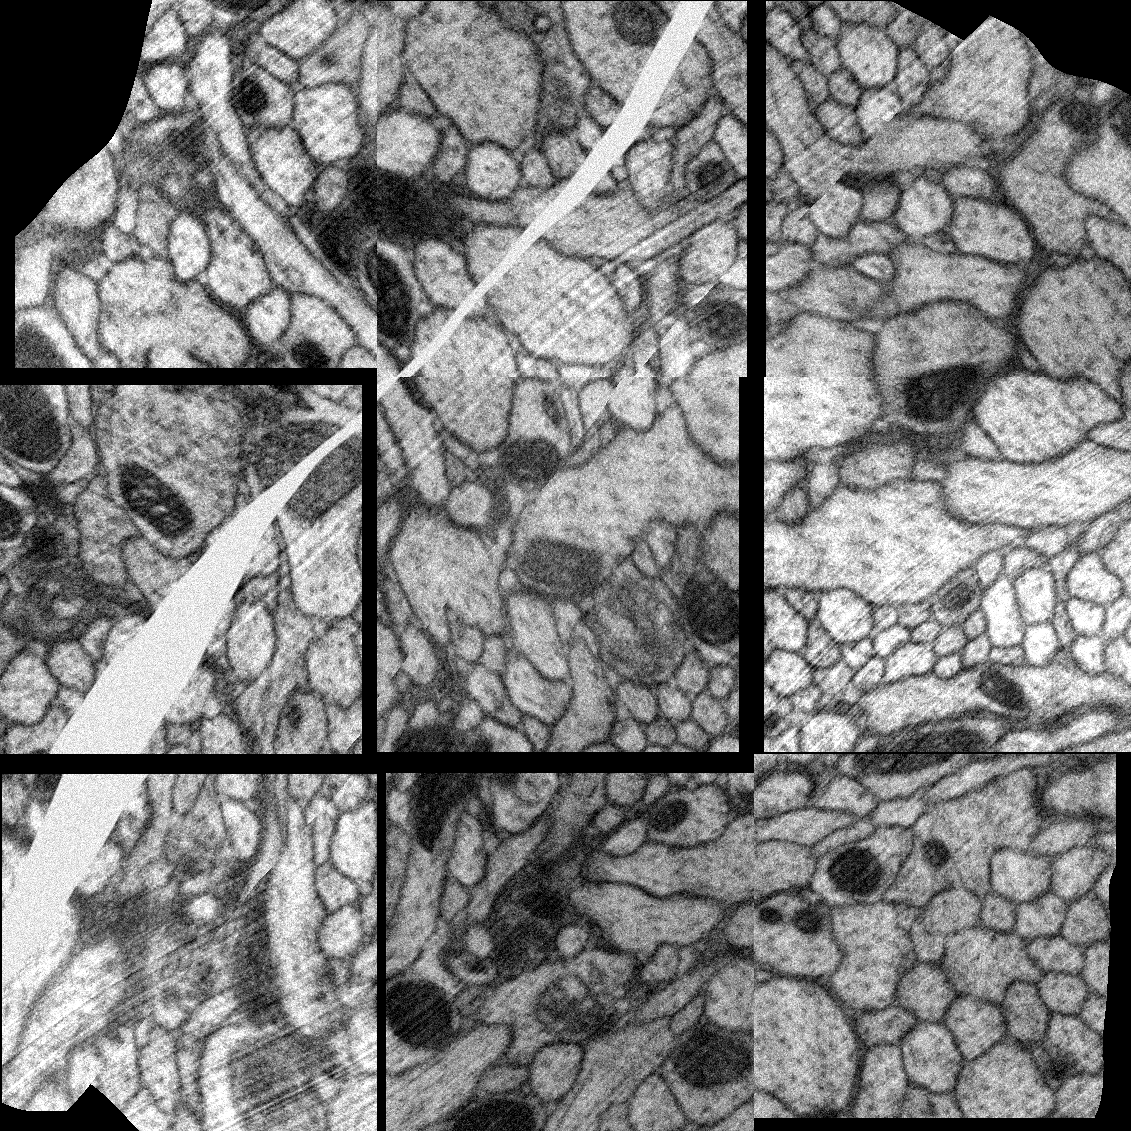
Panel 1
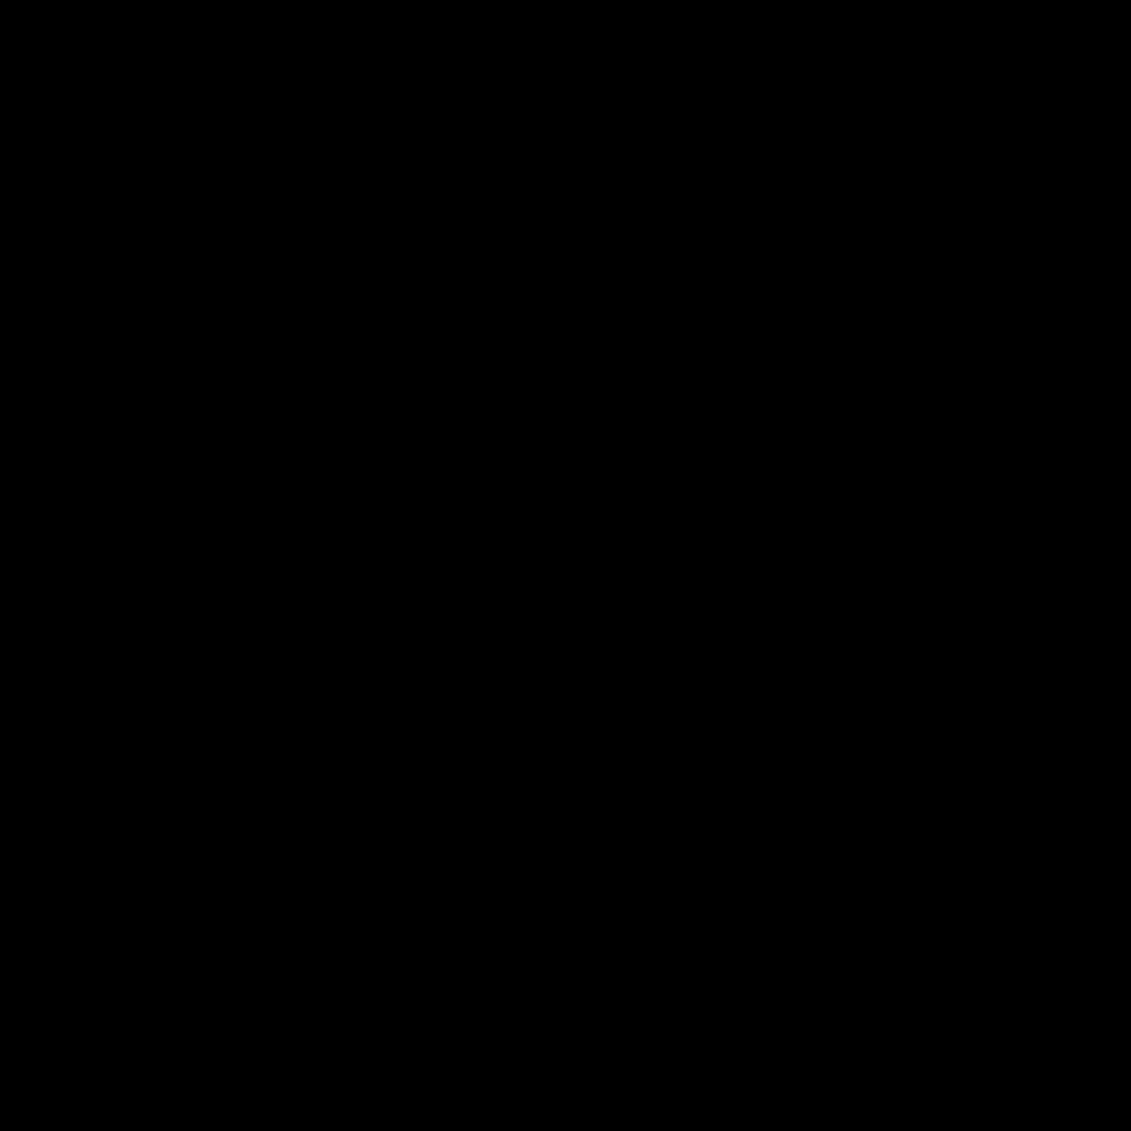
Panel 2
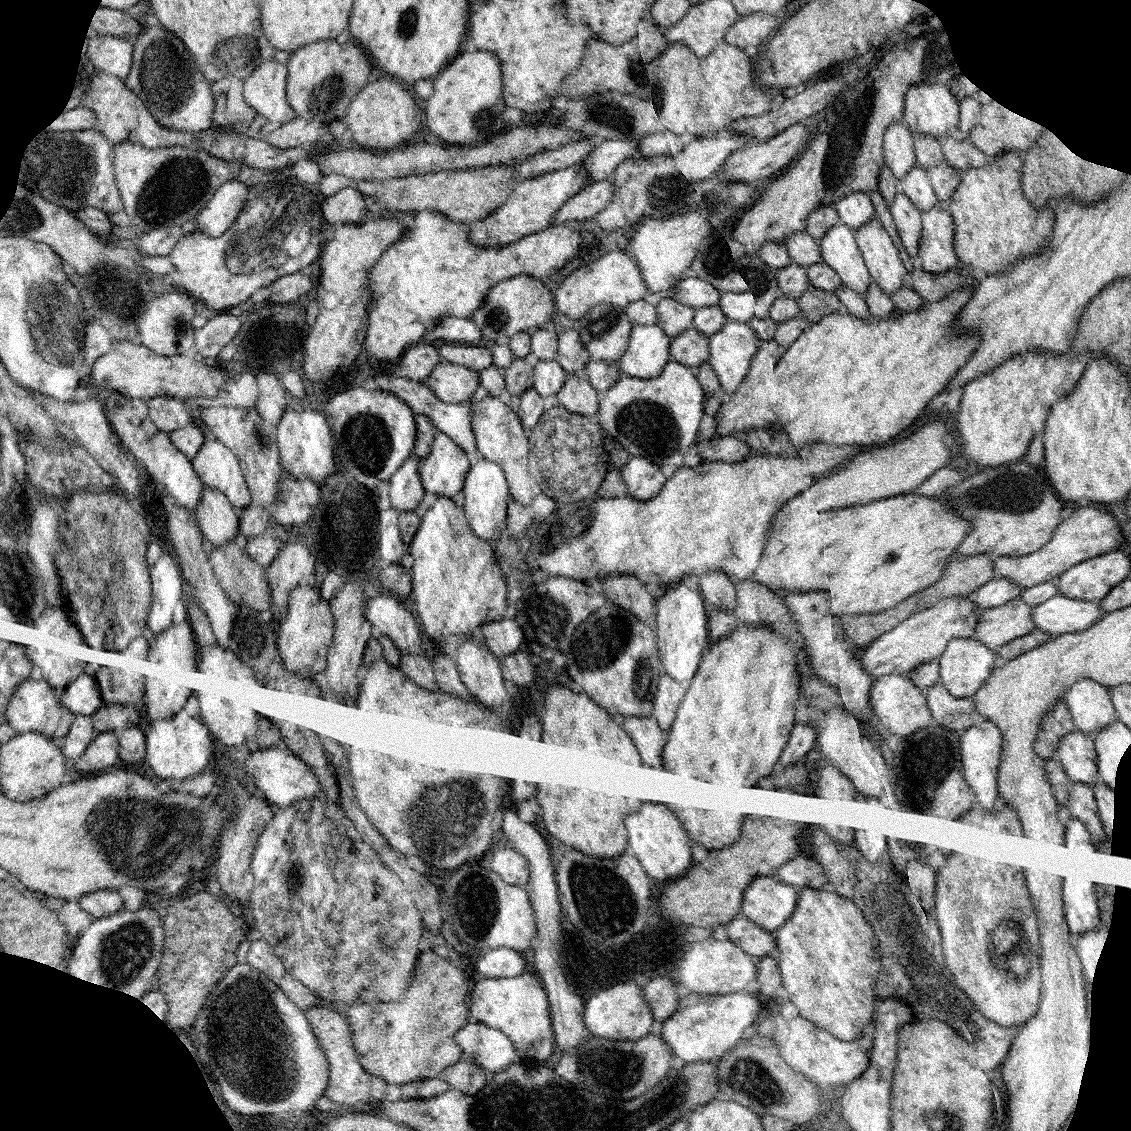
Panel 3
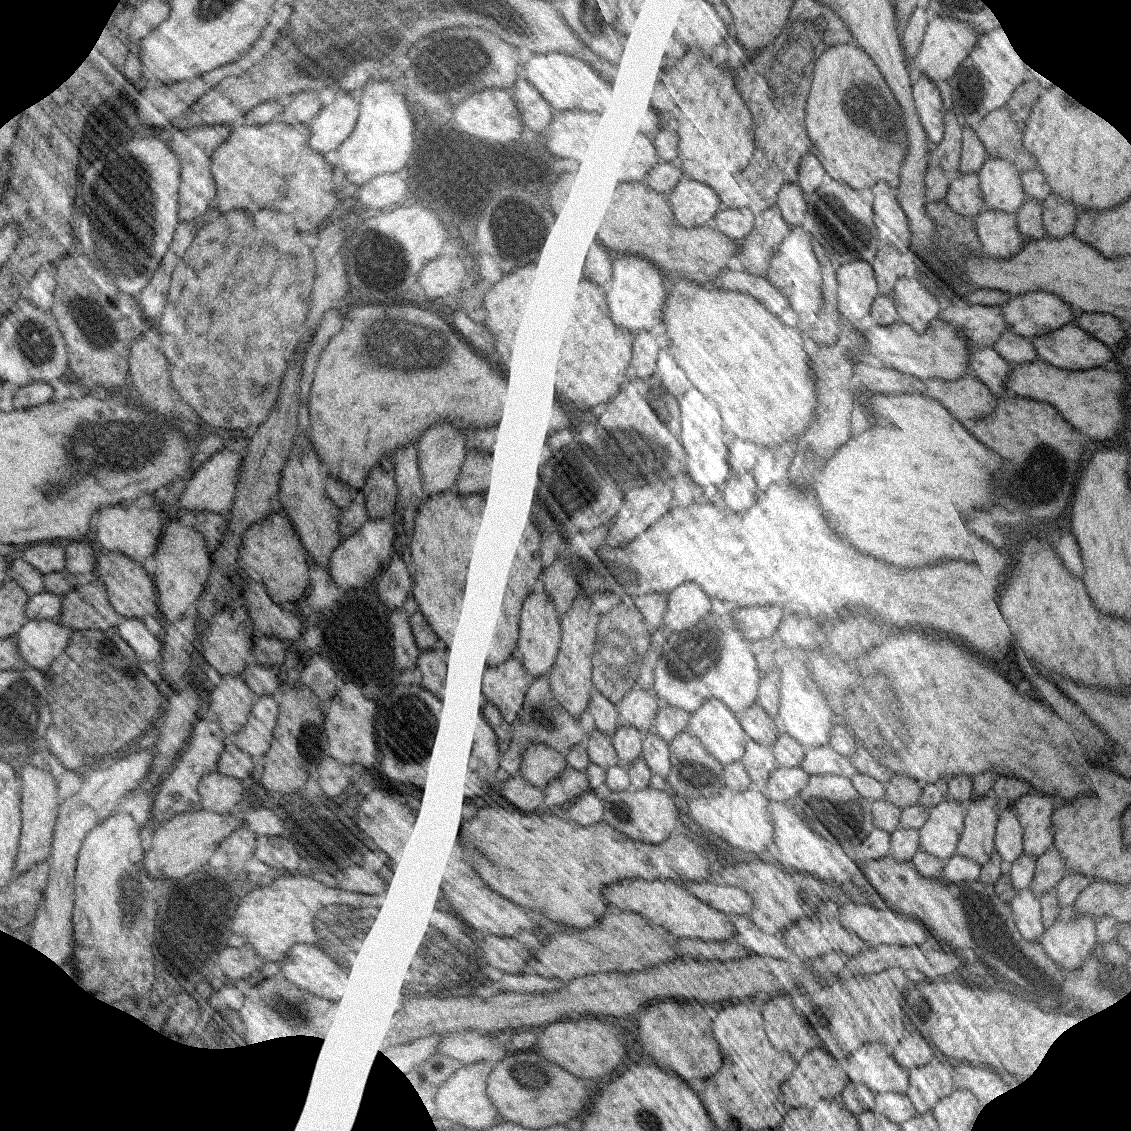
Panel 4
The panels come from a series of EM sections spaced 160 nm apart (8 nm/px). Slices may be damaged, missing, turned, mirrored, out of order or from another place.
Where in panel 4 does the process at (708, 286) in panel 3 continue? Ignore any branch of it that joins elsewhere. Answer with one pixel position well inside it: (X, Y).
(787, 782)

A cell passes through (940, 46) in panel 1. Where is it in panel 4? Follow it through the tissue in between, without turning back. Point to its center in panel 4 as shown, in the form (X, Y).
(1059, 214)

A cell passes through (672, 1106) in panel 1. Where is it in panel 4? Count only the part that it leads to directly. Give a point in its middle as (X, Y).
(462, 1100)

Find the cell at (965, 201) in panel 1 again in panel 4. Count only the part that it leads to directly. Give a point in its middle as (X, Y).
(1072, 348)

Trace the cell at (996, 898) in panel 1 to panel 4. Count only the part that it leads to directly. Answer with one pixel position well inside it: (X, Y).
(856, 1099)

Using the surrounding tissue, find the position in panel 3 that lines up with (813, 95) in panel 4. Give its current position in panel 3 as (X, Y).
(957, 974)

